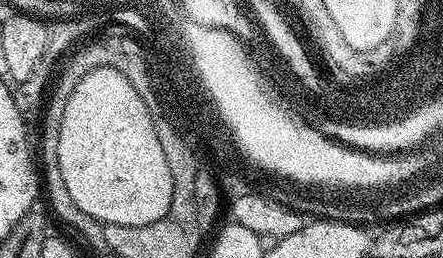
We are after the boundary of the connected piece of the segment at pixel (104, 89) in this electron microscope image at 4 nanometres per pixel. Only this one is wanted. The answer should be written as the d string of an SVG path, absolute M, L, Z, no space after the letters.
M113 66L89 71L71 101L67 101L65 116L57 131L57 160L63 173L63 185L71 193L71 201L100 222L120 227L151 225L169 212L171 198L165 197L165 158L159 154L157 143L149 139L148 116L143 113L140 100L127 90L123 73Z

